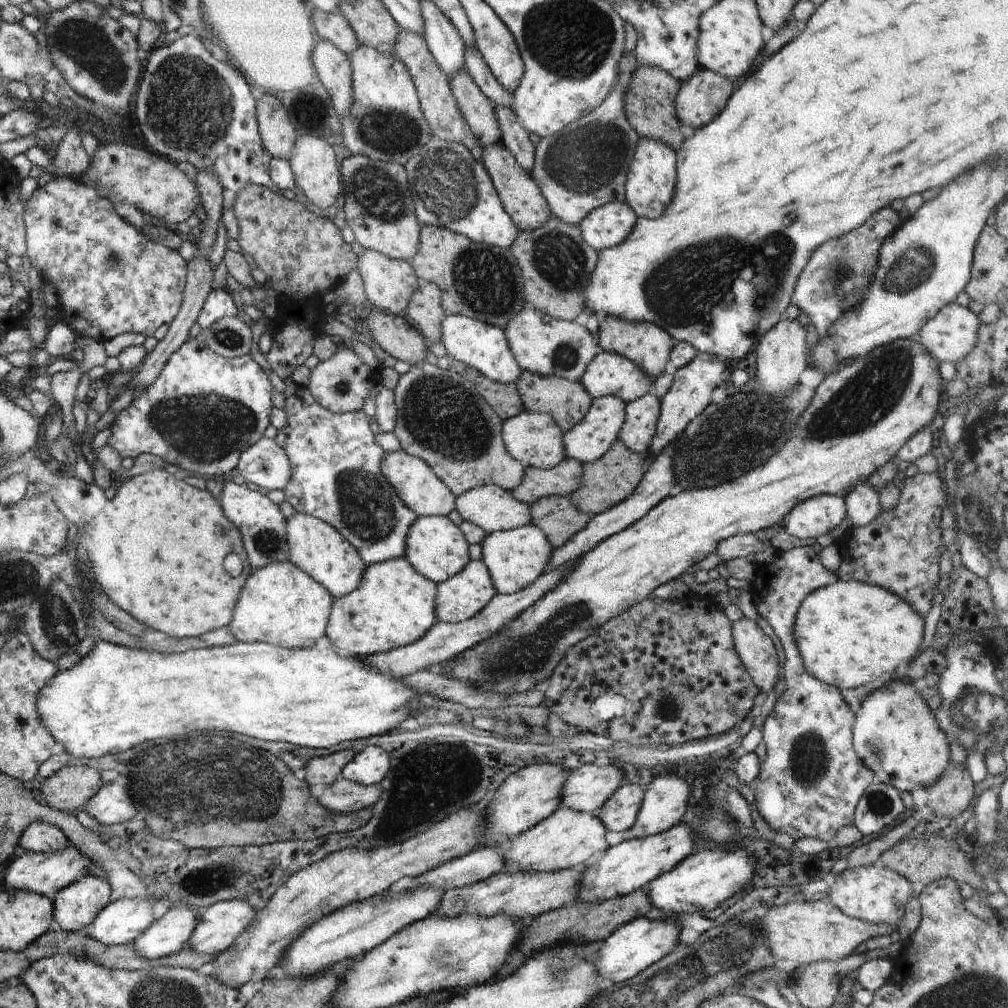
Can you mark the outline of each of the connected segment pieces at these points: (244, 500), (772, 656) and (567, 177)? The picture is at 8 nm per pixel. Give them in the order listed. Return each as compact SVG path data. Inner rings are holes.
M236 482L223 484L220 500L224 516L238 528L242 535L244 548L253 569L264 568L274 562L288 561L288 542L286 542L286 517L278 505L272 502L266 492L249 484L240 485Z
M744 616L732 623L732 636L736 652L759 690L768 694L779 689L779 660L770 637L754 620Z
M623 52L619 62L620 79L600 106L552 136L540 138L529 133L535 146L531 177L548 202L551 214L562 222L576 226L589 212L606 202L625 202L624 182L639 136L626 120L624 94L637 66L634 52Z

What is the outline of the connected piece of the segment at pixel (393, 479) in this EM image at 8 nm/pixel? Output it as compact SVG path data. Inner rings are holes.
M396 450L382 458L381 467L382 474L386 475L388 482L399 493L404 506L409 506L418 516L447 517L455 509L456 497L421 458L412 456L406 451Z

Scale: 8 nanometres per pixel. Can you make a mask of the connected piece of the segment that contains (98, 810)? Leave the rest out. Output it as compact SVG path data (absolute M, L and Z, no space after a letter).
M114 782L102 786L100 792L90 798L81 810L100 824L114 825L134 818L138 808L130 798L128 788L124 784Z

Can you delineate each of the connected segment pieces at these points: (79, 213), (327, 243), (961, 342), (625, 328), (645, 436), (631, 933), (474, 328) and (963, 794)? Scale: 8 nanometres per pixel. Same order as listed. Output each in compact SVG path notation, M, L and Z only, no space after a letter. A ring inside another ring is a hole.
M52 177L50 182L44 186L39 186L36 192L32 194L32 198L28 200L25 206L25 225L26 225L26 244L28 258L30 258L31 266L35 266L36 270L44 276L46 280L50 280L52 284L56 286L57 293L60 294L60 304L58 309L60 311L60 319L70 325L75 334L85 334L94 338L96 342L108 342L112 338L116 338L119 334L126 333L138 333L143 334L145 337L152 337L158 330L159 326L169 325L174 317L178 314L183 301L183 290L186 282L187 275L187 262L178 253L177 250L162 246L155 243L148 238L144 238L132 224L128 224L126 220L122 220L114 208L110 206L110 201L98 194L94 194L94 187L83 183L80 179L74 179L73 177ZM88 306L90 308L90 318L88 320L82 320L78 316Z
M248 184L236 194L233 209L239 226L237 241L242 248L241 252L251 259L252 265L262 269L272 288L282 292L281 310L276 317L279 321L272 336L273 346L265 357L271 370L285 380L313 354L314 338L321 334L320 328L324 326L327 313L327 310L319 307L322 295L334 289L342 276L347 276L357 268L358 257L351 246L342 239L340 229L331 219L317 216L298 201L289 200L283 194L265 186Z
M957 302L947 304L930 318L919 332L918 340L926 348L928 354L932 354L939 362L960 362L964 356L970 354L970 350L976 346L978 340L978 328L981 320L968 307L960 306Z
M606 315L600 317L599 334L596 341L600 348L606 352L620 354L640 366L653 381L662 375L663 372L670 369L669 356L674 348L676 341L659 326L649 322L628 322L622 318L614 318Z
M653 391L642 398L627 402L624 408L624 424L620 428L618 440L632 452L645 454L656 434L658 416L660 399Z
M637 917L632 922L618 927L602 941L602 946L598 950L598 964L596 964L598 976L610 982L626 982L638 972L672 953L674 948L679 946L682 929L682 924L674 918L650 920L645 917Z
M460 314L445 315L442 320L442 338L440 340L453 364L471 366L494 382L515 383L522 374L522 369L518 366L518 362L508 346L504 331L498 326Z
M950 760L949 768L928 788L928 808L933 816L956 818L974 798L974 782L966 763L956 766Z

